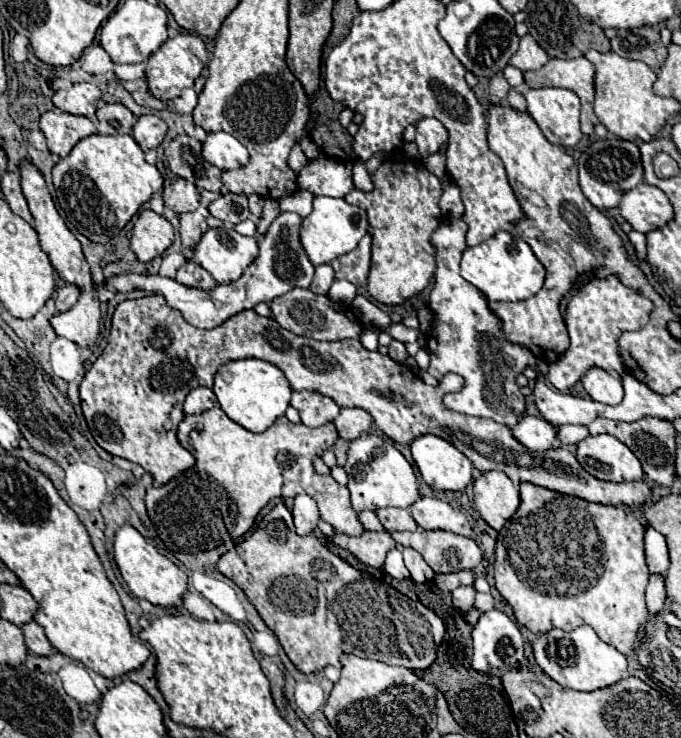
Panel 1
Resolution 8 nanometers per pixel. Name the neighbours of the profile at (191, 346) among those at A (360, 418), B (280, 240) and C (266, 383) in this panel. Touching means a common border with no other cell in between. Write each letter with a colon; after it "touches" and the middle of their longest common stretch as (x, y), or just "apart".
A: touches (361, 408)
B: touches (188, 321)
C: touches (254, 358)

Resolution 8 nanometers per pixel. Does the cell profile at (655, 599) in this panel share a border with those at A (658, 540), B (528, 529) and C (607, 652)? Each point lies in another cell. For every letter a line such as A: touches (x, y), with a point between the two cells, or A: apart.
A: touches (657, 574)
B: touches (645, 596)
C: apart

